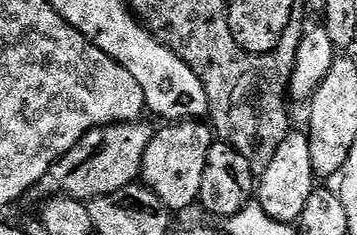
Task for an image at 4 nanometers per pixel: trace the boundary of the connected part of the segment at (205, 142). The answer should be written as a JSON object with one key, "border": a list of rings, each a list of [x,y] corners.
{"border":[[[190,120],[188,122],[170,122],[162,125],[162,130],[158,129],[153,135],[151,144],[147,144],[147,152],[143,156],[143,164],[141,165],[140,181],[148,186],[151,192],[155,192],[155,196],[159,196],[159,200],[163,200],[163,204],[170,212],[177,212],[177,210],[185,210],[188,206],[196,207],[199,202],[199,188],[203,188],[203,168],[207,168],[207,152],[213,146],[215,141],[215,131],[208,121],[205,120]]]}

